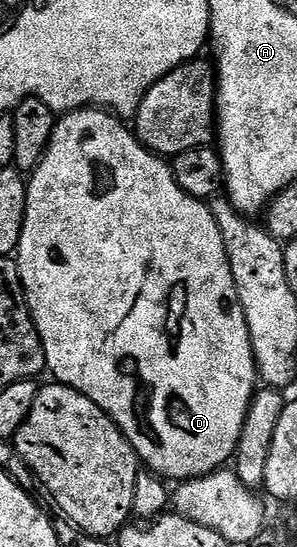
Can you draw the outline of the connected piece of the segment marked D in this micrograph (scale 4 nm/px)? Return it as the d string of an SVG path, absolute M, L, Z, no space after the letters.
M91 106L65 113L55 123L48 150L28 180L26 217L16 263L18 277L22 279L22 288L26 292L26 305L30 308L38 337L44 346L46 372L54 375L51 377L57 383L67 384L72 390L84 394L84 398L96 402L96 406L100 406L100 410L116 422L124 438L128 438L136 450L139 461L149 471L170 482L183 482L216 472L233 461L234 453L238 451L240 430L244 430L244 418L254 401L260 377L248 334L248 322L228 266L224 238L220 238L209 203L192 198L192 194L184 191L176 182L173 167L163 157L147 150L125 119L109 110Z

